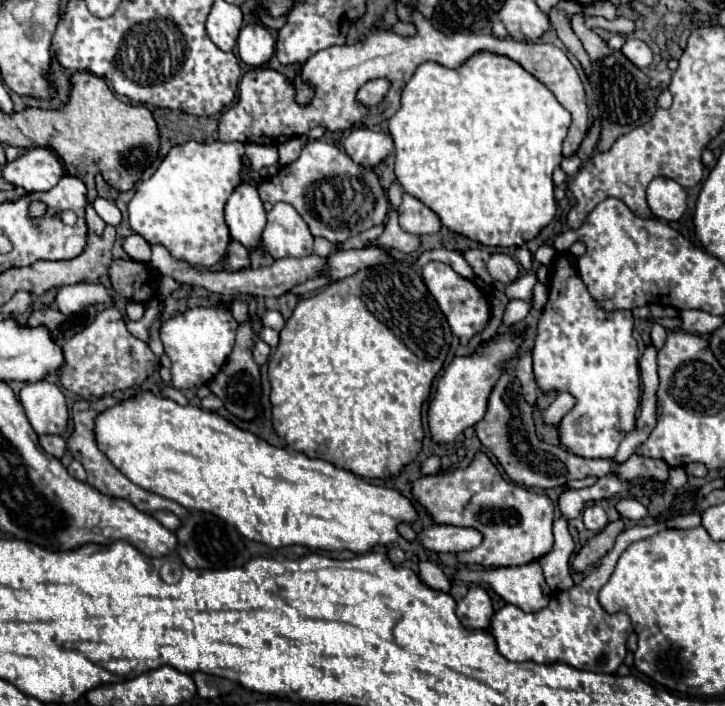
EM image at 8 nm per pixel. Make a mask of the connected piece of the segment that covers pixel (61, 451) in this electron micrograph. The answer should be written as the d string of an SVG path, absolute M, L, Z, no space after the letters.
M43 435L43 437L39 437L39 443L49 455L53 455L57 459L61 459L65 455L65 451L67 451L65 439L57 437L57 435Z

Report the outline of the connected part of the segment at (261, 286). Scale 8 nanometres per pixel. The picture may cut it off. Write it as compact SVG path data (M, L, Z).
M153 247L153 257L151 257L151 265L161 273L161 275L169 275L179 283L185 285L201 285L205 289L209 289L215 295L223 295L223 297L235 297L235 295L259 295L259 297L279 297L283 293L287 293L293 285L309 281L319 277L319 271L323 269L325 259L317 257L317 255L309 255L309 257L289 257L289 259L277 259L273 265L267 267L255 267L255 269L243 269L237 273L227 273L227 271L197 271L195 267L189 267L187 263L179 263L175 259L171 259L171 255L167 255L165 247Z

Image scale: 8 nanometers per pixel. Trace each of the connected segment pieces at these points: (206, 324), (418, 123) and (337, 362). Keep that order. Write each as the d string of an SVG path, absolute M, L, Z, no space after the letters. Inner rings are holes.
M195 307L177 317L167 319L161 325L161 341L165 353L173 363L171 365L173 385L177 389L191 389L211 381L217 375L219 367L225 363L227 355L231 353L237 327L239 323L233 319L229 309L215 309L215 307Z
M477 53L459 69L427 61L405 85L401 107L389 119L395 143L395 177L403 191L437 213L449 231L487 247L521 247L555 218L551 173L563 159L561 143L569 125L571 113L555 95L507 57Z
M393 261L387 265L375 265L369 269L361 269L351 277L345 277L341 281L335 281L321 289L319 293L305 297L297 303L293 315L287 319L285 327L281 329L281 341L279 347L269 361L269 381L271 381L271 403L273 403L273 427L277 435L295 451L305 453L311 459L323 459L333 463L339 469L351 471L353 475L361 479L389 479L397 475L407 463L415 459L415 455L421 451L423 443L423 425L421 425L421 405L427 401L431 393L431 385L439 369L443 367L443 361L449 351L449 343L453 339L453 333L449 329L449 323L445 315L441 313L435 299L429 295L423 277L419 275L419 269L413 267L409 261Z

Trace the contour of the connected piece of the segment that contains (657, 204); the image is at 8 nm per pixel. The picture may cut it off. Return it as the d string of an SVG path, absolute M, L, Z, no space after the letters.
M655 177L649 183L647 203L657 219L677 221L685 213L685 189L667 177Z

